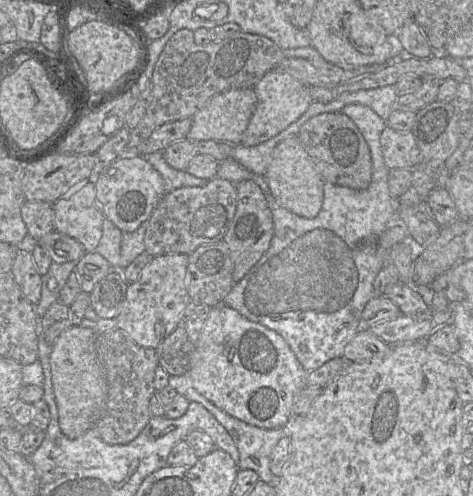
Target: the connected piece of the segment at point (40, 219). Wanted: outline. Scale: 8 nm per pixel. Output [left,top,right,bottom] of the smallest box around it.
[21,201,55,241]

